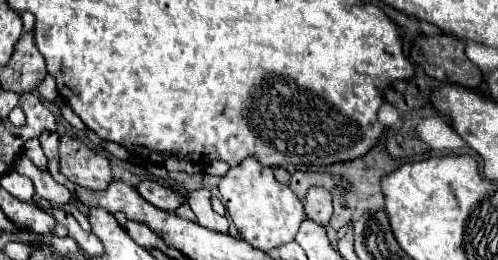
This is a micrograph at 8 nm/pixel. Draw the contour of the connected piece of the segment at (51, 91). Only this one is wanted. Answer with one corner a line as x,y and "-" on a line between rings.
48,74
44,80
42,80
42,84
38,86
38,92
42,94
42,98
46,98
46,100
50,100
50,102
54,102
56,100
56,96
58,96
58,92
56,92
56,84
54,84
54,78

